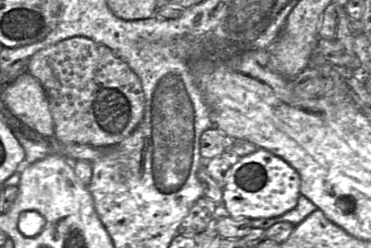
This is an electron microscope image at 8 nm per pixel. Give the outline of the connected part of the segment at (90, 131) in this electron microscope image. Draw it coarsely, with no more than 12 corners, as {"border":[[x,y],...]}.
{"border":[[79,36],[27,66],[61,144],[112,147],[143,119],[139,77]]}

